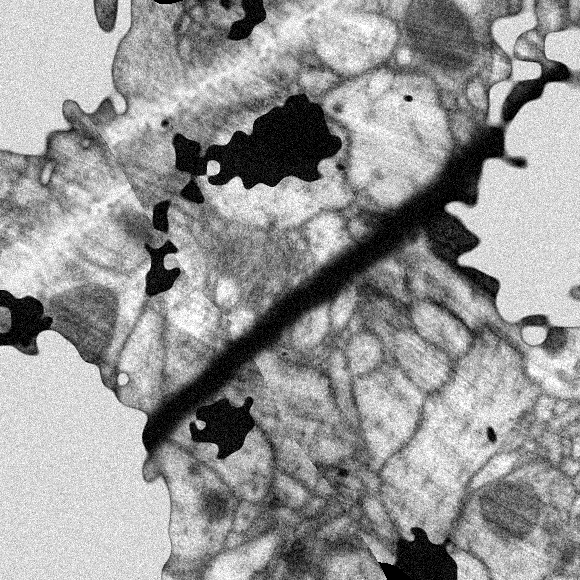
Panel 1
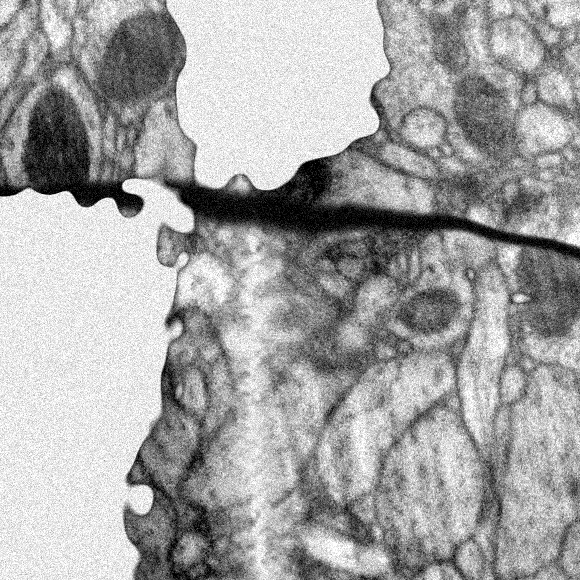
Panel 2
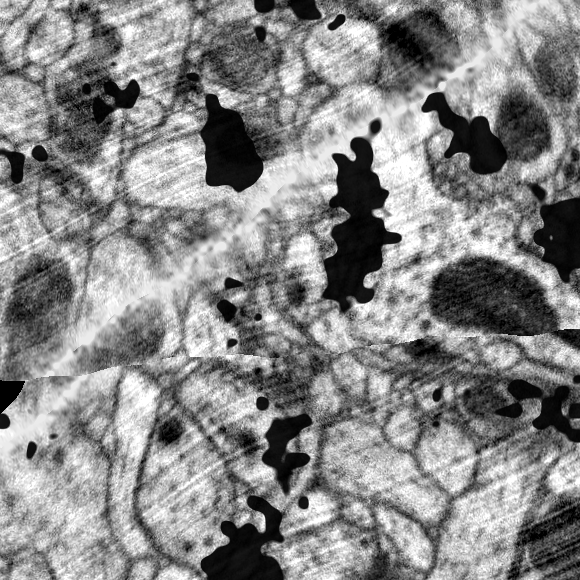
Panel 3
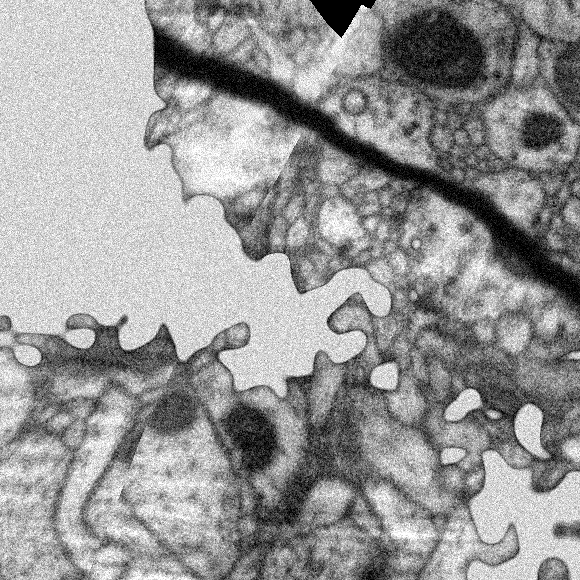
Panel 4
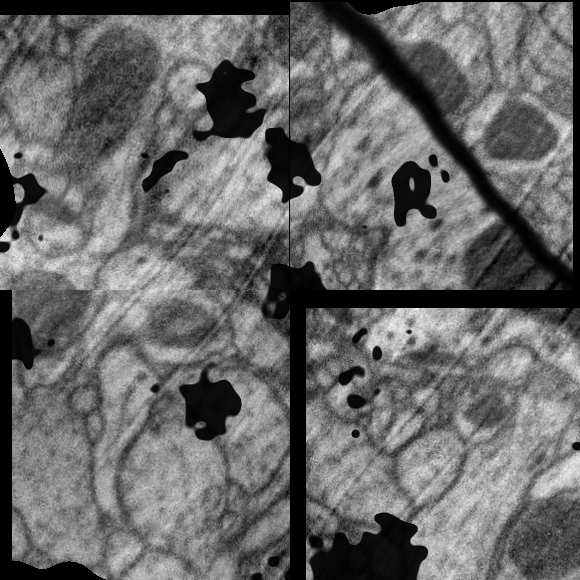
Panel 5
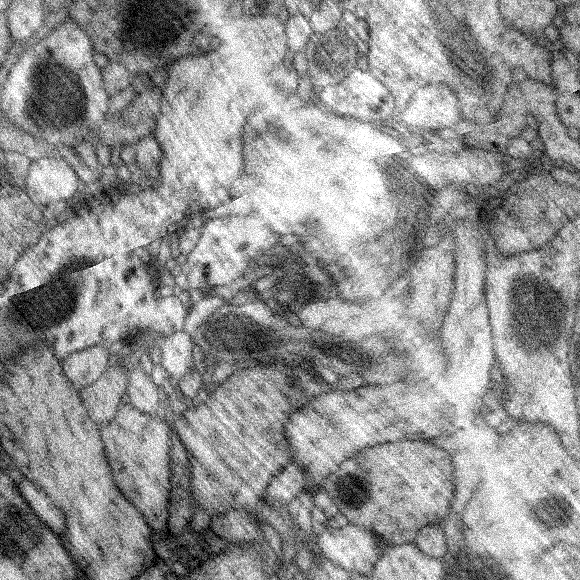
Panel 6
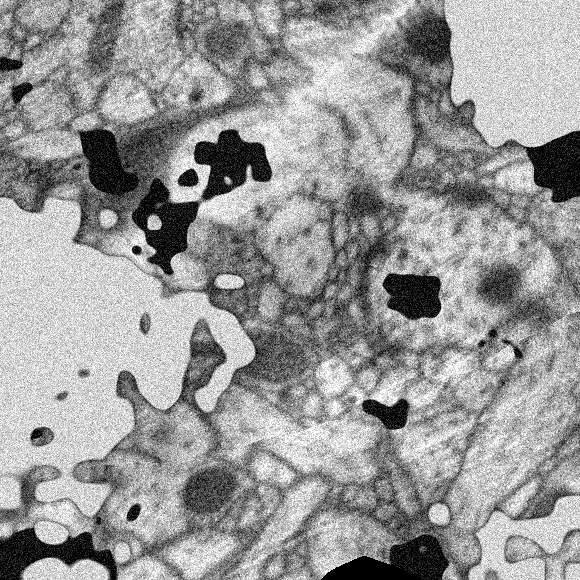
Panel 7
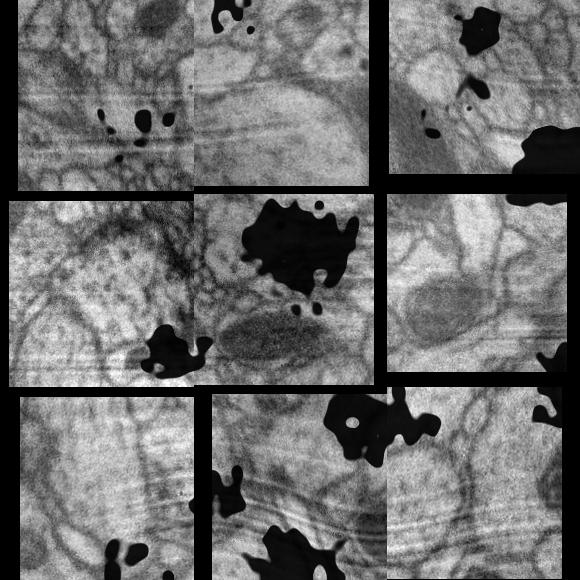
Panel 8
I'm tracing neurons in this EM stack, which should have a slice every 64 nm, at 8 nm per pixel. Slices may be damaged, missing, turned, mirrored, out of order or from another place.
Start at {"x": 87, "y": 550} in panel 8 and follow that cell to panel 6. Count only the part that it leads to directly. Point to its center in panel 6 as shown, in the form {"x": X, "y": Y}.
{"x": 35, "y": 498}

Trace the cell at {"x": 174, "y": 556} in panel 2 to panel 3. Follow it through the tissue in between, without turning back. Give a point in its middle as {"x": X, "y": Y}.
{"x": 414, "y": 546}

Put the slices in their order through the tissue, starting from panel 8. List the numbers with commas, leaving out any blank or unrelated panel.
8, 7, 6, 1, 2, 5, 3, 4

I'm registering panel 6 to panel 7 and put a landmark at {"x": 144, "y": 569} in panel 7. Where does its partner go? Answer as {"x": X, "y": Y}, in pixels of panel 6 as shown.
{"x": 413, "y": 557}

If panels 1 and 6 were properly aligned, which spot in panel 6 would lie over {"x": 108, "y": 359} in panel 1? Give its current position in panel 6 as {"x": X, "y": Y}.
{"x": 503, "y": 352}

